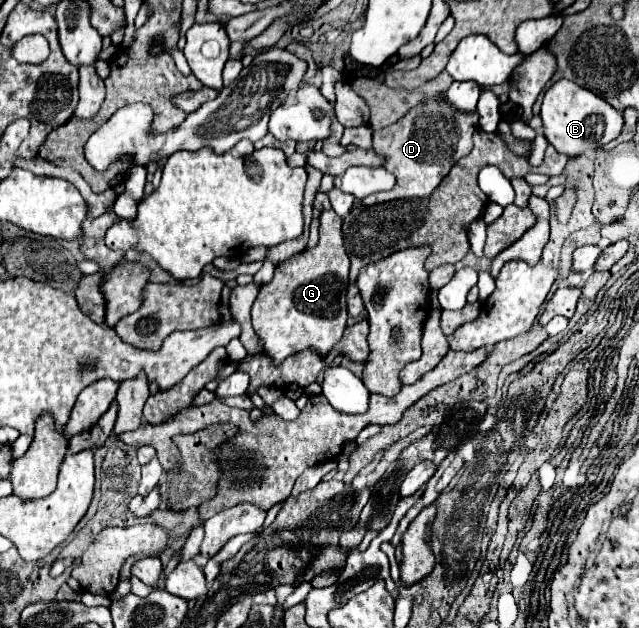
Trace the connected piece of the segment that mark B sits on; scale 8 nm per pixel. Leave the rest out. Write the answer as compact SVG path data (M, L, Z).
M561 79L553 83L543 97L541 105L541 119L543 119L543 135L559 153L567 157L583 155L585 151L599 149L601 145L613 141L623 129L623 115L621 111L613 109L601 97L591 93L589 89L581 89L577 83L569 79Z

